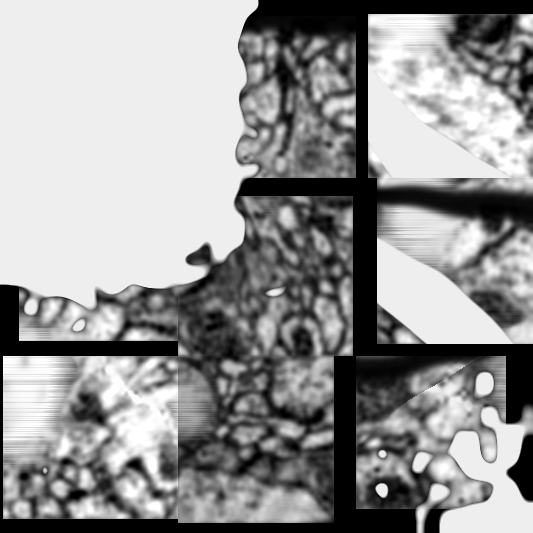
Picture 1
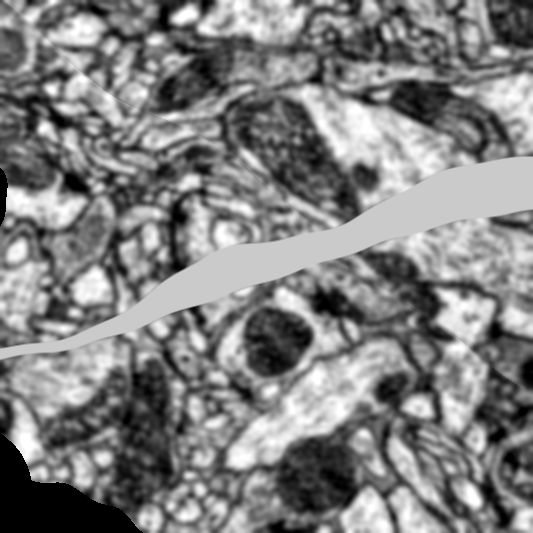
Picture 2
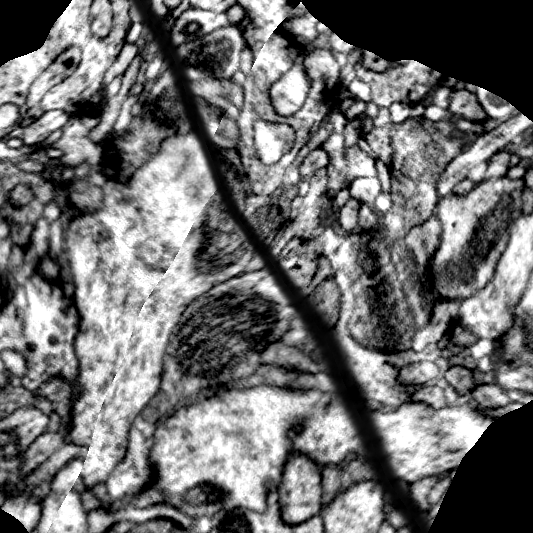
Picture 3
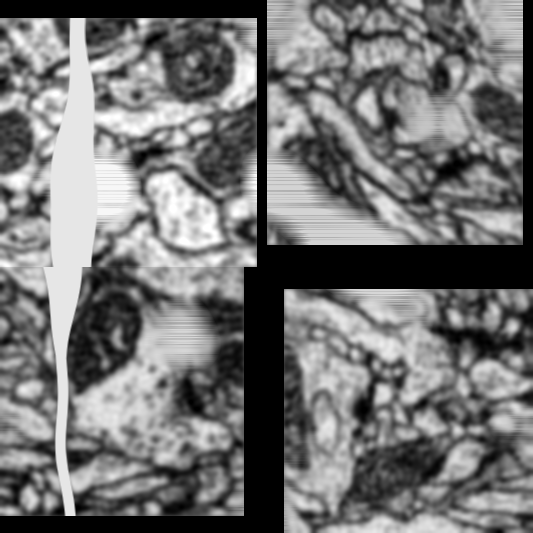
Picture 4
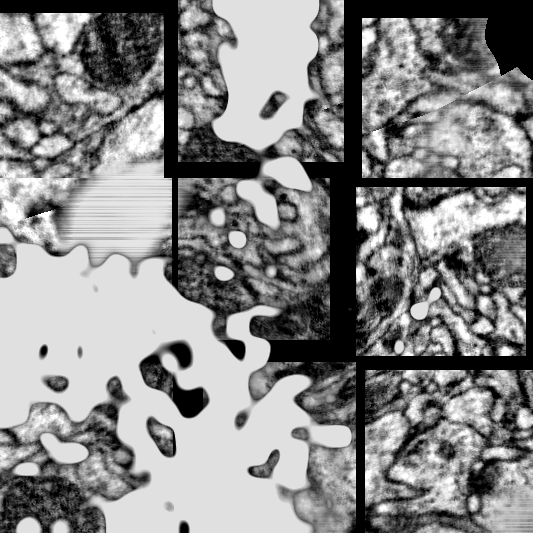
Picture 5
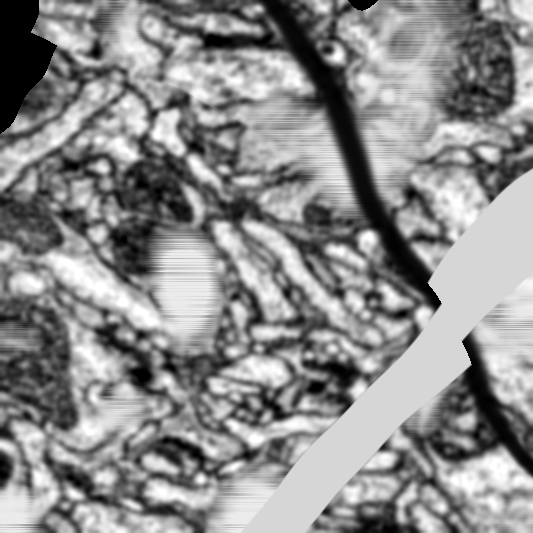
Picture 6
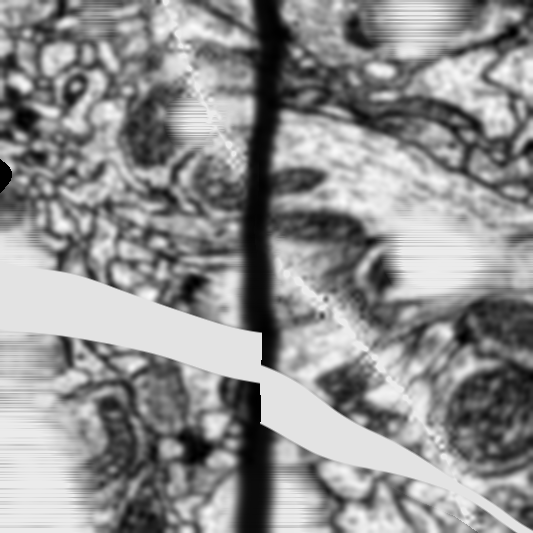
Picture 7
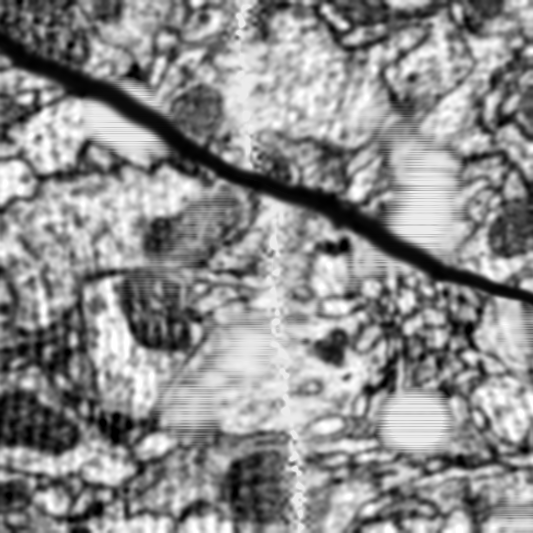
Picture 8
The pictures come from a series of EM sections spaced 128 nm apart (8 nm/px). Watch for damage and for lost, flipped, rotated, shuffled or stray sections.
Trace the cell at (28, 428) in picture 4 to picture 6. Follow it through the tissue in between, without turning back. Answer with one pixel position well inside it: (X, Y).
(423, 522)

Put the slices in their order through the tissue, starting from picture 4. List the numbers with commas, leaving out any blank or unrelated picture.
4, 6, 8, 5, 2, 7, 1, 3

